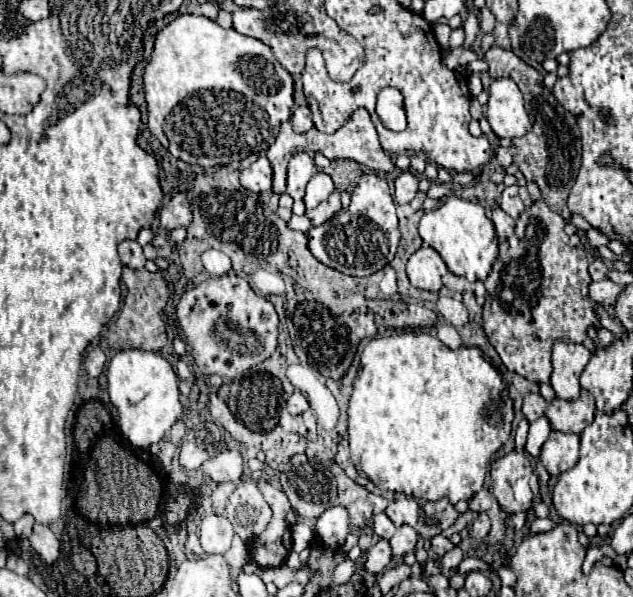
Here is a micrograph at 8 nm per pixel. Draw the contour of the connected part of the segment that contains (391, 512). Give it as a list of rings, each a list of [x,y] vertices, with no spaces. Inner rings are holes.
[[[400,498],[400,500],[394,500],[388,508],[386,508],[386,516],[394,522],[396,528],[408,524],[408,526],[414,526],[416,520],[418,520],[418,514],[420,514],[420,506],[416,504],[416,500],[410,500],[410,498]]]

